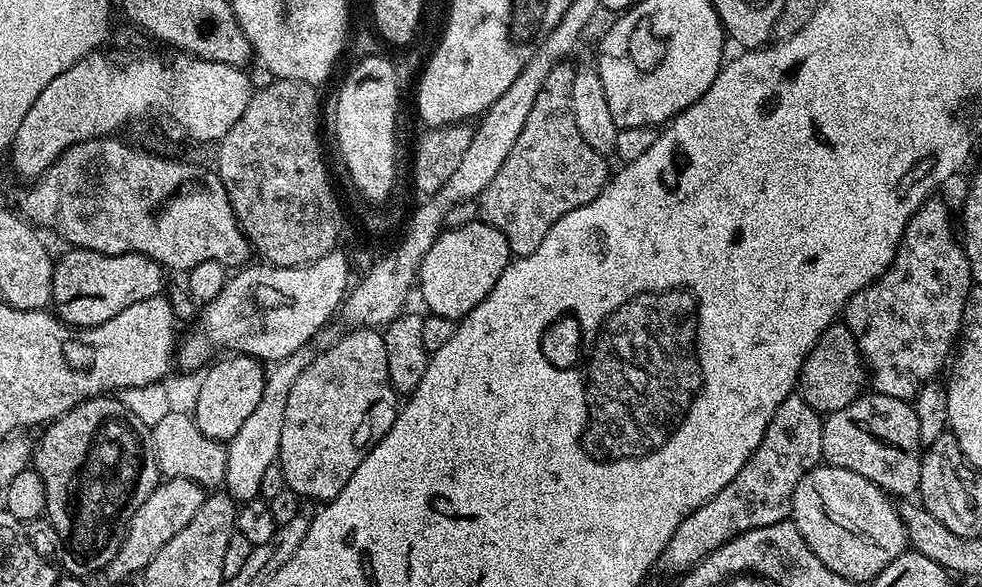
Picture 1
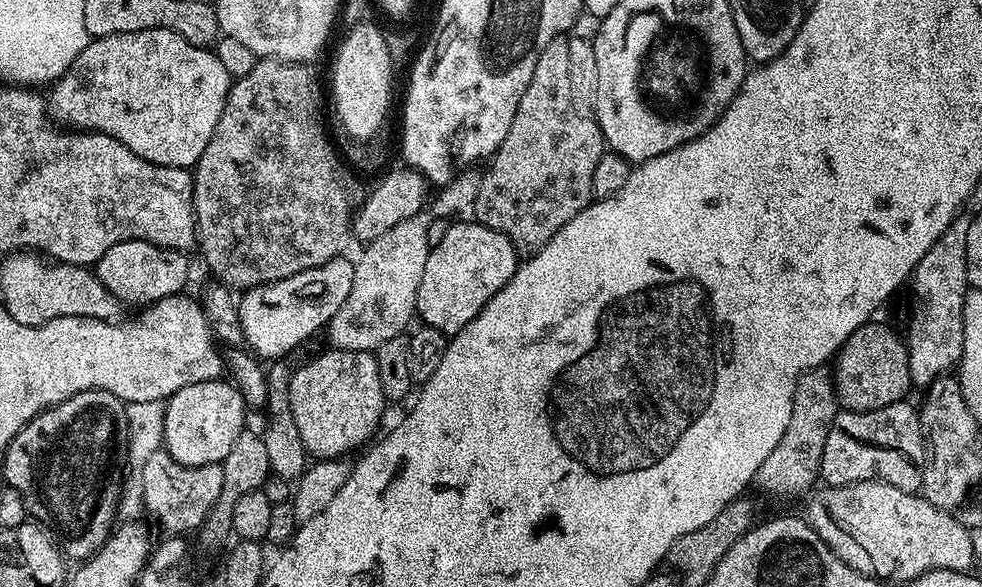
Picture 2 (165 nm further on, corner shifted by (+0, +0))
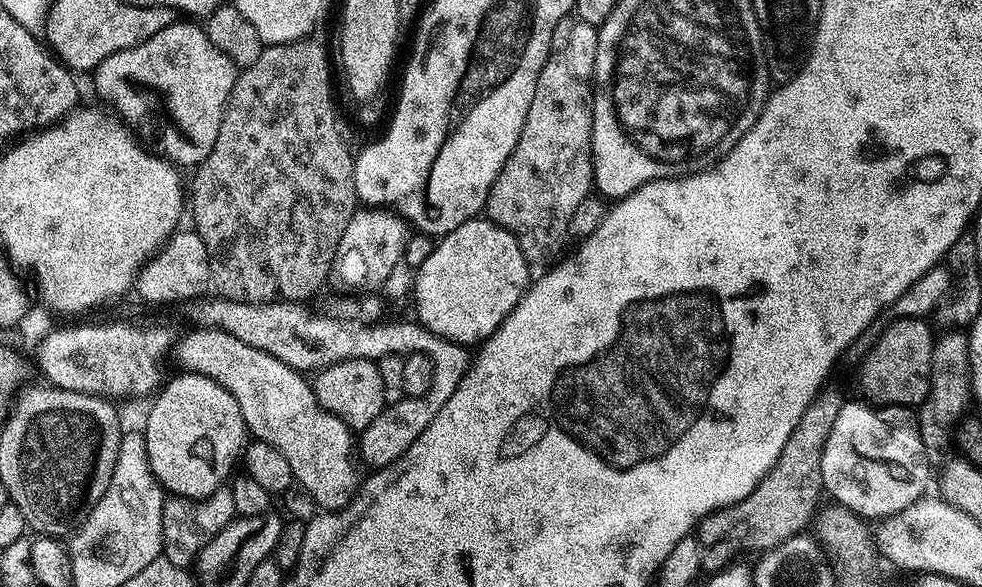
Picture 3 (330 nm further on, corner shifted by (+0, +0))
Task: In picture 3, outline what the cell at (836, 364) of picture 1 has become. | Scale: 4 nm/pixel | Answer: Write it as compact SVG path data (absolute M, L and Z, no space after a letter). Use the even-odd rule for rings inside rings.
M914 318L893 319L878 338L878 342L868 351L859 365L860 388L864 391L863 399L876 406L899 404L901 406L919 406L928 396L932 381L932 346L934 343L933 325L927 319Z

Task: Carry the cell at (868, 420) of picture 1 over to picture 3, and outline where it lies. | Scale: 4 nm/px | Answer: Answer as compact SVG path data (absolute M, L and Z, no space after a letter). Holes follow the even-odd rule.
M845 402L830 426L830 438L822 450L822 482L824 492L832 495L839 507L876 522L906 510L929 491L928 452L911 407L859 403Z

